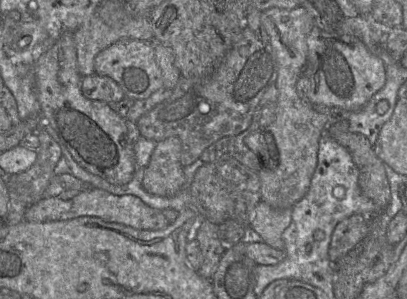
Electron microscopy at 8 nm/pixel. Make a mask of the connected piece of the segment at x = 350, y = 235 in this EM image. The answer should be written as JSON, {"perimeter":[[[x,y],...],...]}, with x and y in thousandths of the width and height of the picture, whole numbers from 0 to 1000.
{"perimeter":[[[867,716],[835,739],[813,786],[808,819],[806,853],[816,883],[885,816],[904,773],[904,739],[887,716]]]}

